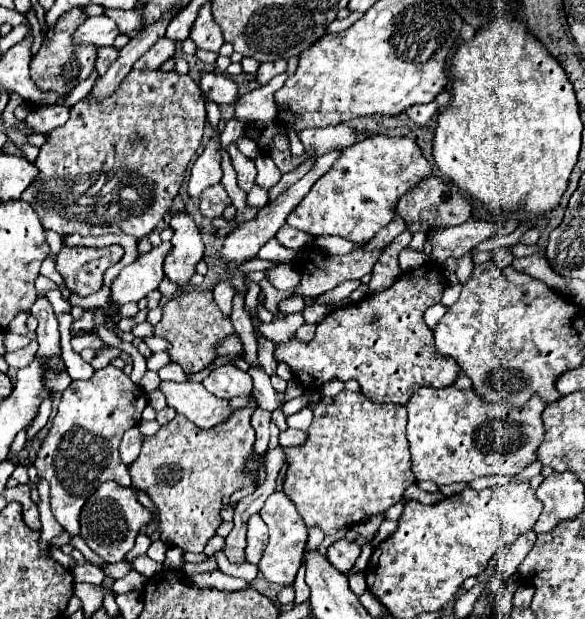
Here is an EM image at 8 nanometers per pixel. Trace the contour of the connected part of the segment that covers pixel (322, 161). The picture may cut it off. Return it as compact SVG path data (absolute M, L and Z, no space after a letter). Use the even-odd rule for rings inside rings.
M335 149L335 151L331 151L331 153L325 153L325 155L321 155L319 159L317 159L317 163L315 163L315 167L305 175L305 177L301 177L295 185L291 185L289 189L285 189L275 201L271 201L271 203L267 203L261 211L259 211L259 215L253 219L253 221L247 221L247 223L241 223L237 229L233 229L229 235L227 235L227 239L225 239L225 245L223 245L223 257L225 257L225 261L237 261L237 263L245 263L247 259L253 259L257 253L259 253L259 249L269 241L269 239L273 239L275 237L275 233L279 231L279 227L281 225L285 225L285 221L287 221L287 215L295 209L295 205L309 193L309 189L311 189L311 185L325 173L325 171L329 171L329 167L333 165L333 161L337 159L341 155L341 151L339 149Z

